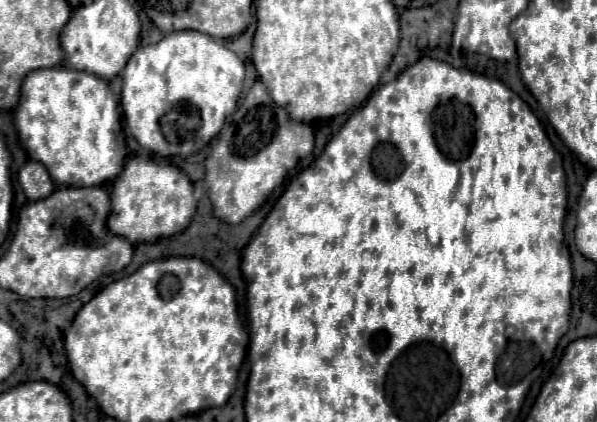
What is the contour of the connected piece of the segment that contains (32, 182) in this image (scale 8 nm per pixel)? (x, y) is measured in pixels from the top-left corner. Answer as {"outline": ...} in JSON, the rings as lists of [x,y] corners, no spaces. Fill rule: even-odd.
{"outline":[[[27,161],[21,167],[19,183],[21,183],[29,201],[39,201],[39,199],[49,197],[49,193],[55,187],[47,169],[45,169],[45,165],[39,163],[39,161]]]}

